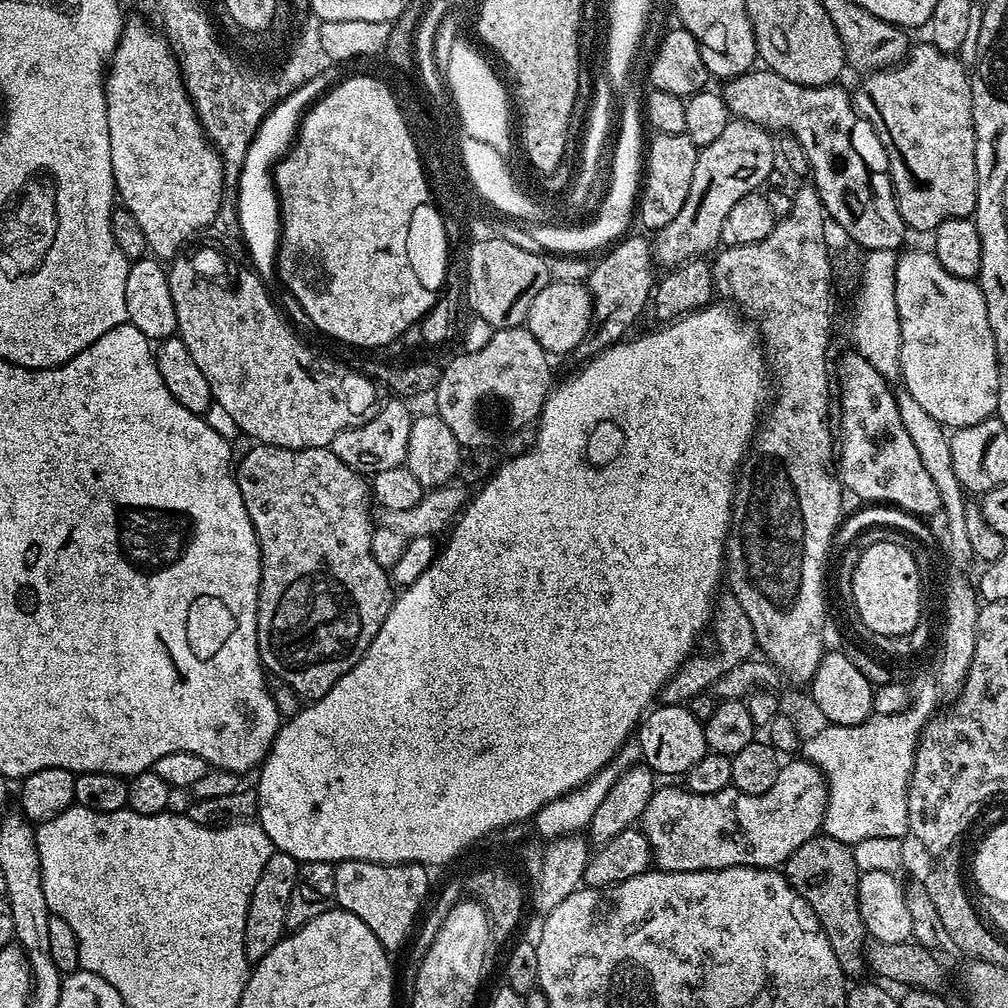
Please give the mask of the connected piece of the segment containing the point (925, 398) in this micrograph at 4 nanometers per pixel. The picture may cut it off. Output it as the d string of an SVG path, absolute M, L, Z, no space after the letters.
M928 250L902 252L897 259L894 298L900 319L903 387L945 429L989 419L998 402L998 362L979 283L950 274Z

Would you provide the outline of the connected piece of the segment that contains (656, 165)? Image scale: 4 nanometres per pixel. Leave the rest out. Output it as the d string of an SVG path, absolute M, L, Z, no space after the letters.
M657 133L652 139L654 140L649 141L646 150L646 171L638 200L638 220L640 218L650 232L657 232L669 225L678 216L679 210L682 210L686 195L689 194L698 149L684 133L678 135Z

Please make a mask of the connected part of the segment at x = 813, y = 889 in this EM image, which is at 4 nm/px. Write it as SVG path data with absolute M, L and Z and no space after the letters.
M817 834L794 850L792 857L782 865L782 871L788 877L792 889L806 898L814 910L845 977L852 978L866 972L866 945L870 937L860 913L858 886L861 871L856 868L853 849L828 835Z

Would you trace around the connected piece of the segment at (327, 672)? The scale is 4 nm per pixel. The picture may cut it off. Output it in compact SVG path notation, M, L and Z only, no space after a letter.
M257 443L249 447L246 455L239 457L234 475L238 482L238 490L242 490L242 502L246 502L246 514L250 514L250 522L254 526L256 541L260 547L260 593L256 611L260 663L275 679L286 682L305 701L320 700L334 687L338 678L342 678L366 655L370 642L374 642L378 630L382 630L382 622L386 622L386 614L392 609L394 603L393 581L385 568L378 566L378 562L374 562L374 554L370 554L370 538L374 521L368 517L368 512L364 509L364 496L366 500L370 492L369 485L361 473L350 470L336 457L331 447L279 448Z

